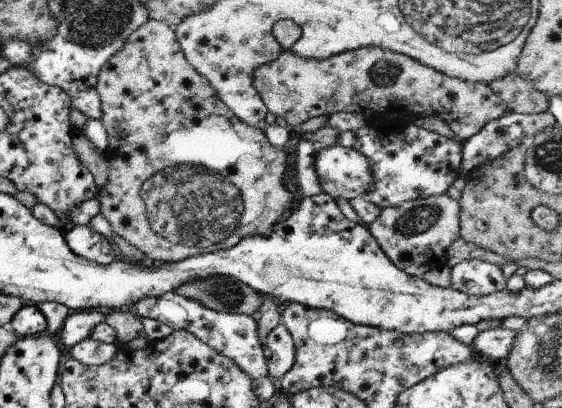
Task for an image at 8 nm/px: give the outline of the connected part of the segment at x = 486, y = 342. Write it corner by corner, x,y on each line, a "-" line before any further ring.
494,328
480,332
474,339
477,357
485,359
496,365
503,364
511,351
516,338
516,331
504,328

